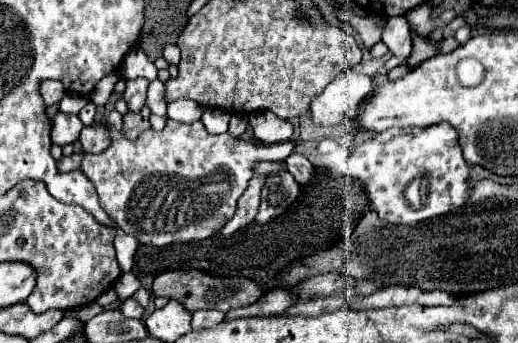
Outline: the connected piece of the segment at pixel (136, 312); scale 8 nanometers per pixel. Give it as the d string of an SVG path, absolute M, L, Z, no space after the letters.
M132 297L122 299L118 309L120 309L126 317L132 317L132 319L142 319L142 313L144 313L144 309L140 307L140 303L138 303L138 301L134 301Z

